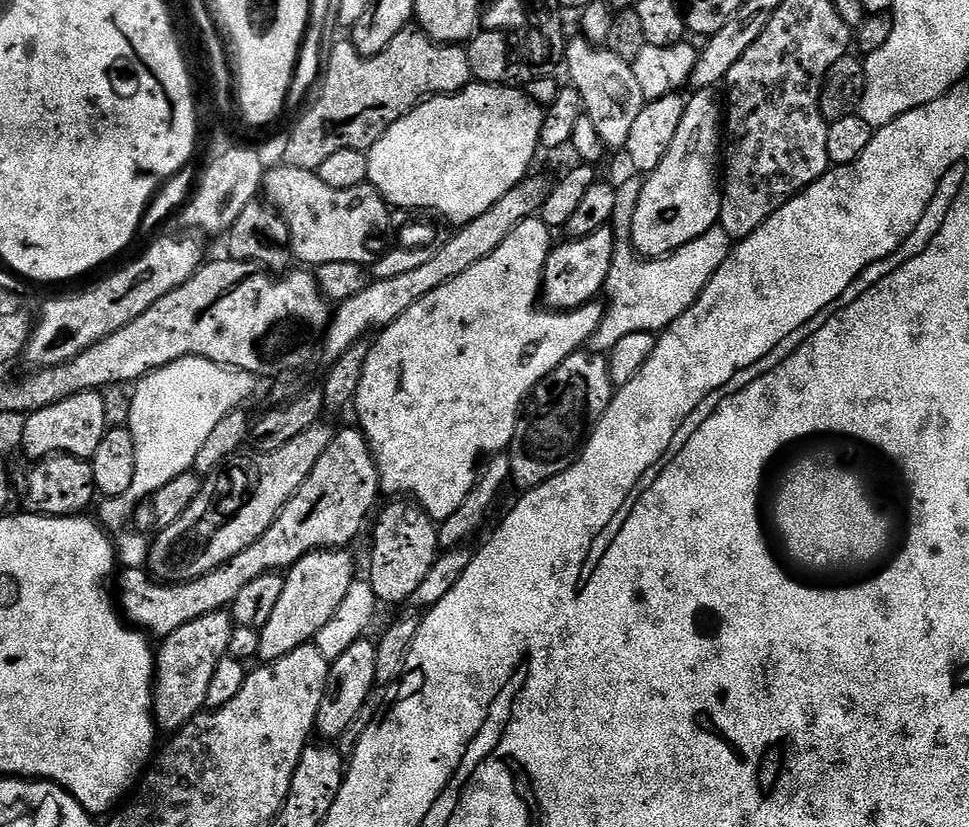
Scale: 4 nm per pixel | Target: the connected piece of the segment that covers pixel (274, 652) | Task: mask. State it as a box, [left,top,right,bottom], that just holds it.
[258,550,358,662]

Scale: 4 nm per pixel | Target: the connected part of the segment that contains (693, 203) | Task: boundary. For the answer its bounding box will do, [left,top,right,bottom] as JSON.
[631,90,722,258]

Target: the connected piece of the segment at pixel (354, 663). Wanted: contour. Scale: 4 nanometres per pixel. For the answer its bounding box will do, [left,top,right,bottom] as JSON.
[315,638,377,742]

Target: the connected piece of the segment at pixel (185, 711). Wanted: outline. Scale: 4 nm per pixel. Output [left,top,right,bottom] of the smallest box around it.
[152,611,233,733]

